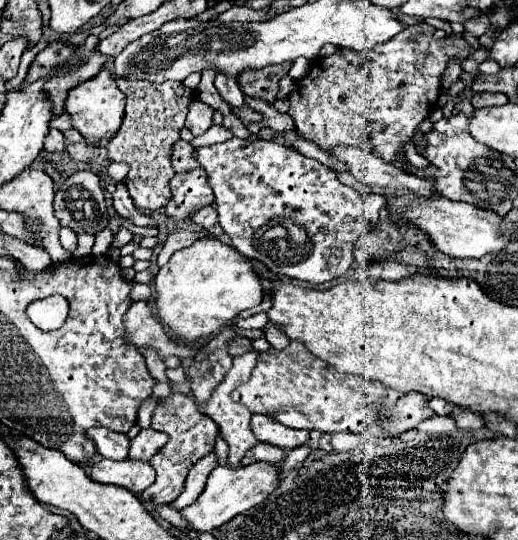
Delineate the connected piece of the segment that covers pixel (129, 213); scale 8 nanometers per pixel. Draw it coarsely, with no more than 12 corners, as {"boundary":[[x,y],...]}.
{"boundary":[[124,183],[112,201],[120,217],[140,227],[157,228],[152,218],[134,207]]}

